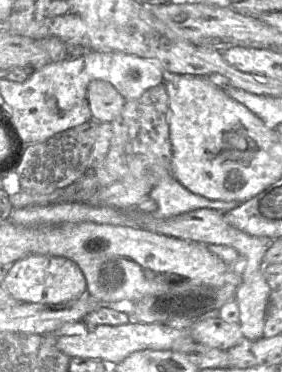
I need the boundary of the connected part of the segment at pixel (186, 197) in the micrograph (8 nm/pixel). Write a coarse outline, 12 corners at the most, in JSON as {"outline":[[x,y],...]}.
{"outline":[[173,176],[149,196],[150,214],[168,219],[201,208],[226,212],[244,203],[195,194]]}

